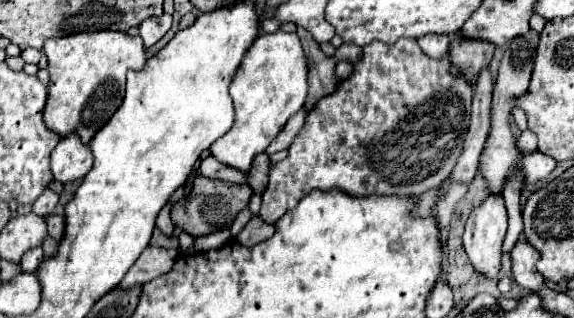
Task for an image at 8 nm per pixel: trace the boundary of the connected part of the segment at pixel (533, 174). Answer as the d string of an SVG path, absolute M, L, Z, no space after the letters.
M536 151L536 153L528 155L528 157L524 157L520 161L520 165L522 165L524 173L526 173L526 183L534 183L534 181L540 181L540 179L548 177L558 163L552 161L548 155Z

